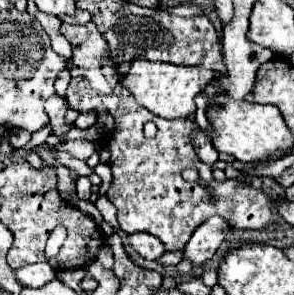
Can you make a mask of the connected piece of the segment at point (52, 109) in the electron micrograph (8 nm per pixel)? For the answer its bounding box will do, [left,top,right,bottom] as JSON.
[44,94,70,136]

